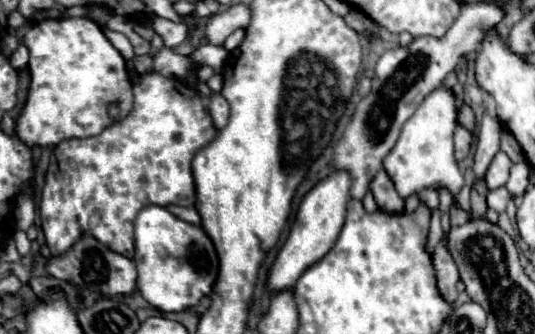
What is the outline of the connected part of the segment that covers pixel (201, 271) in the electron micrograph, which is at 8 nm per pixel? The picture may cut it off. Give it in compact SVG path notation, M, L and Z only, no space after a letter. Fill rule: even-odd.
M148 205L138 213L134 231L134 265L138 271L136 289L152 307L164 313L184 311L198 305L202 297L212 293L218 279L218 255L212 239L200 225L178 219L166 207Z

